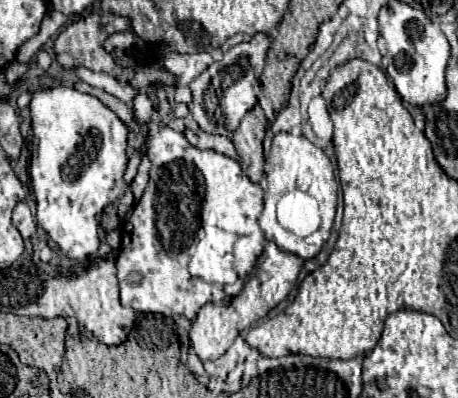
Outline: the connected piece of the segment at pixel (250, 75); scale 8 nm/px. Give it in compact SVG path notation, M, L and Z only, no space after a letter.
M256 34L248 42L242 42L238 46L232 46L220 62L210 64L192 84L192 116L198 122L200 130L208 134L222 134L230 136L244 114L252 110L257 104L257 94L260 91L258 78L262 74L266 60L266 50L270 46L270 40L266 34Z

